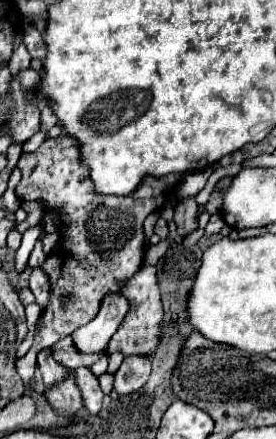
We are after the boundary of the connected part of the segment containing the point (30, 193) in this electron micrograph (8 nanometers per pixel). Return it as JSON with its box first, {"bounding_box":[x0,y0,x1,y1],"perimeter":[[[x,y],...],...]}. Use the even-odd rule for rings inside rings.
{"bounding_box":[16,136,182,384],"perimeter":[[[58,136],[46,140],[36,152],[22,152],[18,160],[22,170],[22,180],[16,186],[16,196],[20,200],[42,200],[46,210],[62,212],[62,232],[60,242],[54,252],[48,254],[44,272],[50,276],[52,298],[42,314],[40,332],[34,336],[34,344],[26,356],[16,364],[20,378],[28,384],[34,376],[36,354],[48,348],[56,338],[64,338],[80,328],[98,312],[102,294],[118,292],[118,280],[132,276],[144,260],[144,218],[164,206],[164,198],[180,180],[182,174],[168,174],[162,178],[146,176],[140,186],[128,196],[98,196],[94,192],[94,182],[88,176],[90,170],[82,164],[82,154],[72,136]],[[70,294],[70,300],[60,306],[60,298]]]}

